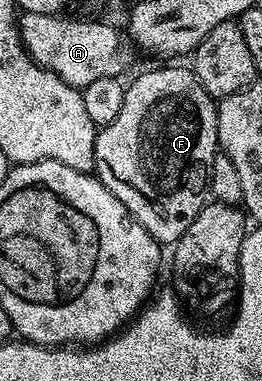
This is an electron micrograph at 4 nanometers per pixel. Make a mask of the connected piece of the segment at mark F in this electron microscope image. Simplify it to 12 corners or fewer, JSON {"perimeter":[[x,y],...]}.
{"perimeter":[[149,69],[95,139],[95,175],[159,243],[207,203],[217,107]]}

